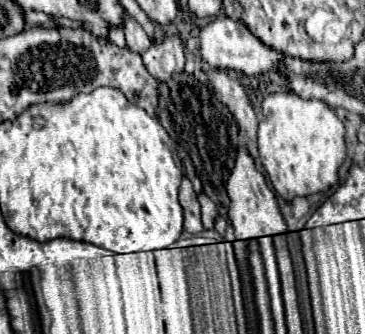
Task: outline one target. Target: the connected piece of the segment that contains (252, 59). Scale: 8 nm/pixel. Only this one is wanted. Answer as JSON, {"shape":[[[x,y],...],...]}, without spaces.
{"shape":[[[220,16],[214,22],[202,26],[198,40],[198,56],[204,58],[204,62],[208,62],[212,68],[232,68],[248,76],[262,74],[268,68],[278,68],[278,62],[284,58],[284,54],[278,54],[276,50],[262,44],[242,22],[234,22],[228,16]]]}

